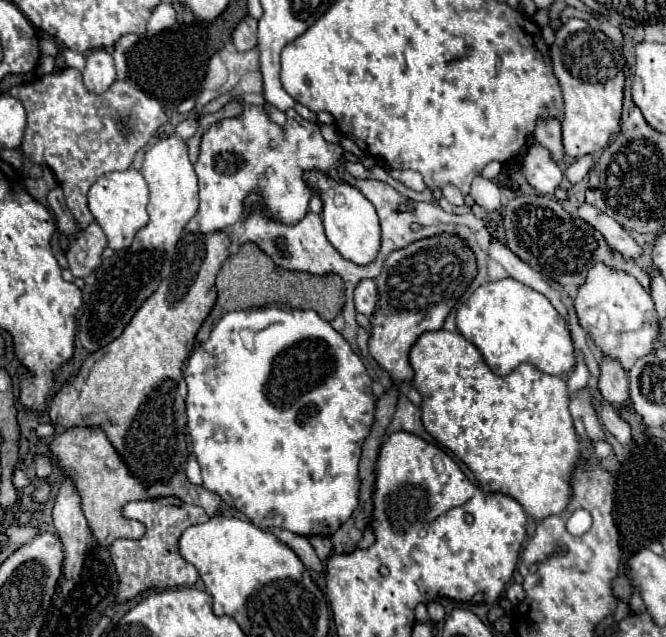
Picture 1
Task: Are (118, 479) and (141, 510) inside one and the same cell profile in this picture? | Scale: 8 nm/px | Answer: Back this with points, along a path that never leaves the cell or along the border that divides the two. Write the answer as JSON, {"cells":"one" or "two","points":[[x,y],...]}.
{"cells":"two","points":[[143,500],[127,502],[122,507],[122,517],[125,517],[130,521],[139,521],[146,529]]}

